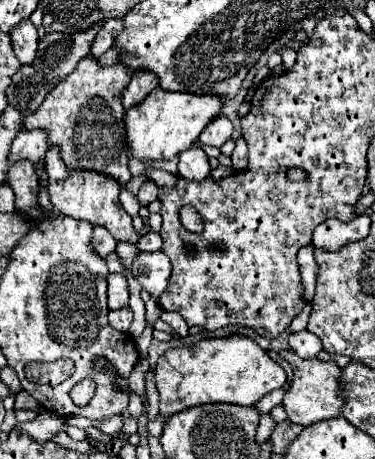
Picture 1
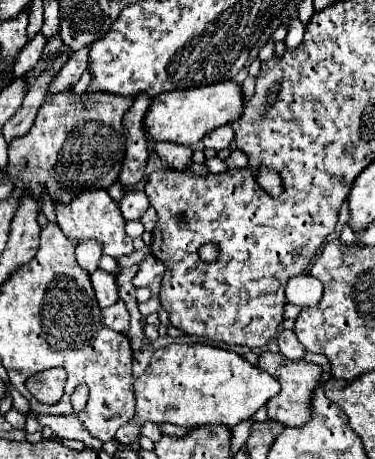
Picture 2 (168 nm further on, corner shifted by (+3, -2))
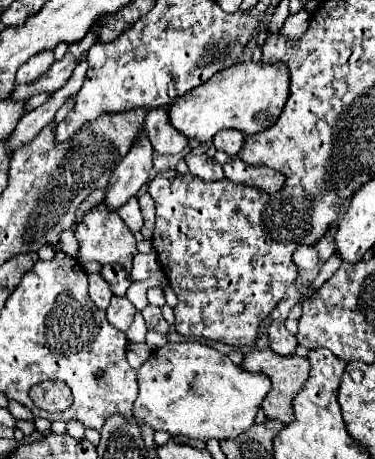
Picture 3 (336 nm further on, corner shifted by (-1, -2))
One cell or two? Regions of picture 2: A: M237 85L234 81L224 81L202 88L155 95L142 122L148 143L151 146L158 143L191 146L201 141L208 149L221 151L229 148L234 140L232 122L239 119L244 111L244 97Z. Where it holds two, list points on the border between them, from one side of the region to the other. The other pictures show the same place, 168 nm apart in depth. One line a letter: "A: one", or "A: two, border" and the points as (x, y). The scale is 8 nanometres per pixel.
A: two, border (231, 125), (219, 125), (211, 129), (199, 140)

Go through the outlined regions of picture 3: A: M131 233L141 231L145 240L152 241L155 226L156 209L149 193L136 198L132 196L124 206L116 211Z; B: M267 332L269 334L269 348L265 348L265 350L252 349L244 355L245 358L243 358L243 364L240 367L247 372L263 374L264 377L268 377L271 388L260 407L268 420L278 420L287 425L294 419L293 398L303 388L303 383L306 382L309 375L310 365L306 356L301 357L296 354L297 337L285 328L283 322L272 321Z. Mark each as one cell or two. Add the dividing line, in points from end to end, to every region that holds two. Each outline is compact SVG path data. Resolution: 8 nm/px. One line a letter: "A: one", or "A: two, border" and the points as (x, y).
A: two, border (138, 198), (137, 201), (143, 219), (140, 230)
B: two, border (269, 348), (280, 355), (295, 354)

